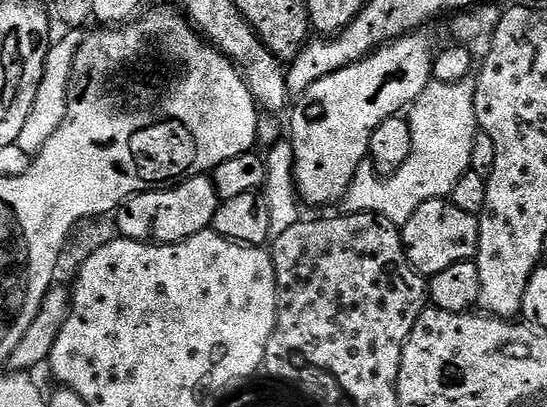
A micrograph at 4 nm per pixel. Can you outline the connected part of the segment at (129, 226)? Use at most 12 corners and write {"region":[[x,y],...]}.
{"region":[[207,175],[140,192],[115,213],[125,240],[177,244],[209,231]]}

